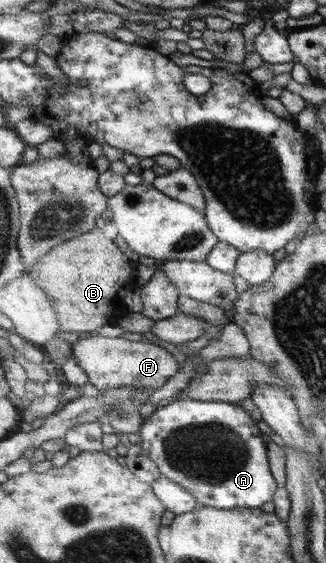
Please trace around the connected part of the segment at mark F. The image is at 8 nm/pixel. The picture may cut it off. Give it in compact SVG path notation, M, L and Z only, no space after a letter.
M98 332L80 335L70 346L72 355L87 372L91 385L97 386L101 392L121 389L121 386L133 386L133 389L137 389L135 401L139 405L149 401L149 397L161 385L167 384L180 371L179 361L171 355L171 351L157 344L141 342L141 338L133 336L111 338Z

